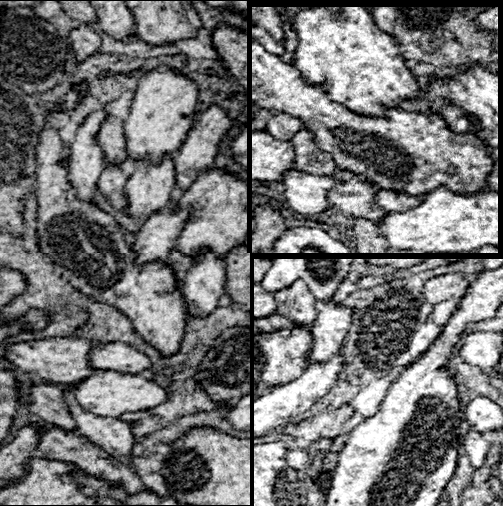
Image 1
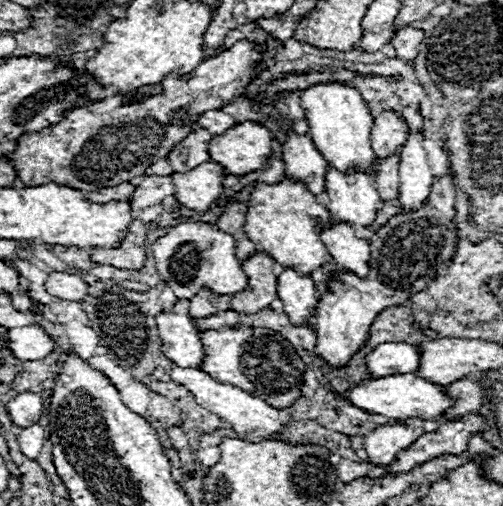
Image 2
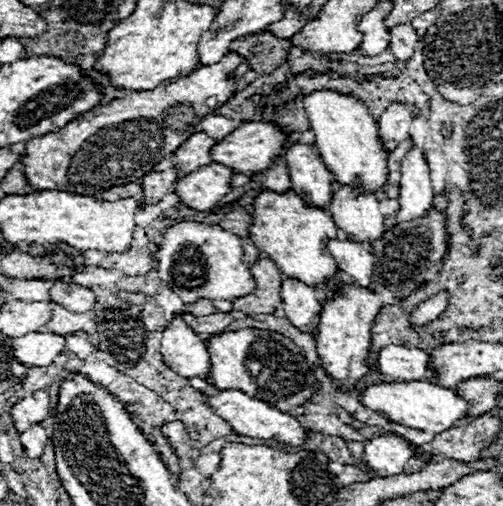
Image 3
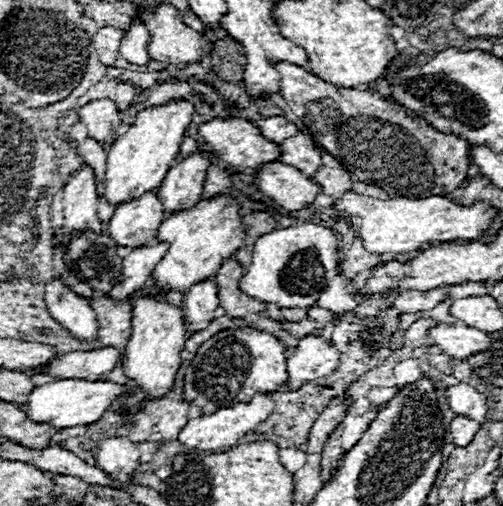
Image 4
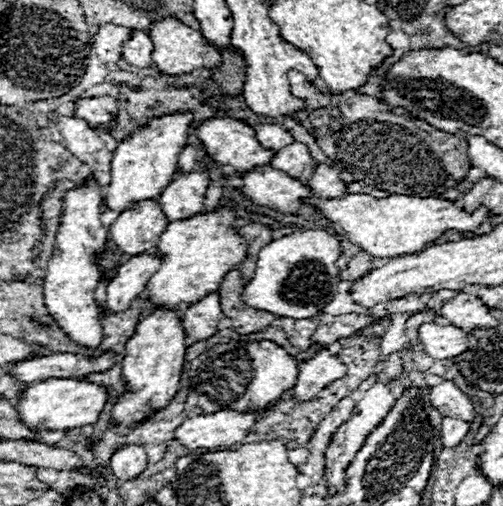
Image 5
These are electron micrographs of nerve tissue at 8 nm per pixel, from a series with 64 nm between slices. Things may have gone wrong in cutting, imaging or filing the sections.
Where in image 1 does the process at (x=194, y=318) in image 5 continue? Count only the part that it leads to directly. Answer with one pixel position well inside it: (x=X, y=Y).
(x=204, y=284)

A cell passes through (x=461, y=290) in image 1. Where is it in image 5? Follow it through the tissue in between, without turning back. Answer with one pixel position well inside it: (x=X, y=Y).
(x=410, y=304)

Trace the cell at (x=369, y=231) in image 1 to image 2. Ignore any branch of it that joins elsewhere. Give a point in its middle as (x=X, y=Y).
(x=133, y=254)

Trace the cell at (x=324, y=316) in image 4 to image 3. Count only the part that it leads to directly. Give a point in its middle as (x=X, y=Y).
(x=212, y=325)

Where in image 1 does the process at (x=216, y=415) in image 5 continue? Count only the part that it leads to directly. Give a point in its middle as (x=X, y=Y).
(x=269, y=411)

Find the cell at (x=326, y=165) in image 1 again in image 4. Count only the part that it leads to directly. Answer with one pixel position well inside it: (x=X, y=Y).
(x=297, y=151)

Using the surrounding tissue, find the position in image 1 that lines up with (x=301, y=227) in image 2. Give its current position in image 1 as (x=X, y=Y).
(x=196, y=227)

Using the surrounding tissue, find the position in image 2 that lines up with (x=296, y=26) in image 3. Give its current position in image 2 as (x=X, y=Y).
(x=296, y=28)

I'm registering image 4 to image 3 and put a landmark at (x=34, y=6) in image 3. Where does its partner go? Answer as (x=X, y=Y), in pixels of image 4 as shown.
(x=473, y=1)

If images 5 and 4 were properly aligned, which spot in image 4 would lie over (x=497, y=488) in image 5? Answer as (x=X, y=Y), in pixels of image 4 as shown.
(x=502, y=484)

